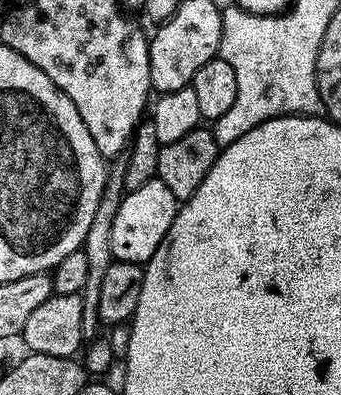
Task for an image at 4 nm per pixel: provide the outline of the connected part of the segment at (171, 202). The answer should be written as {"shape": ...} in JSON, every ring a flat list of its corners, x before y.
{"shape":[[160,178,151,179,147,184,128,191,118,204,114,222,111,224,110,252,118,262,148,263,161,241,167,236,179,209,179,200,163,184]]}

